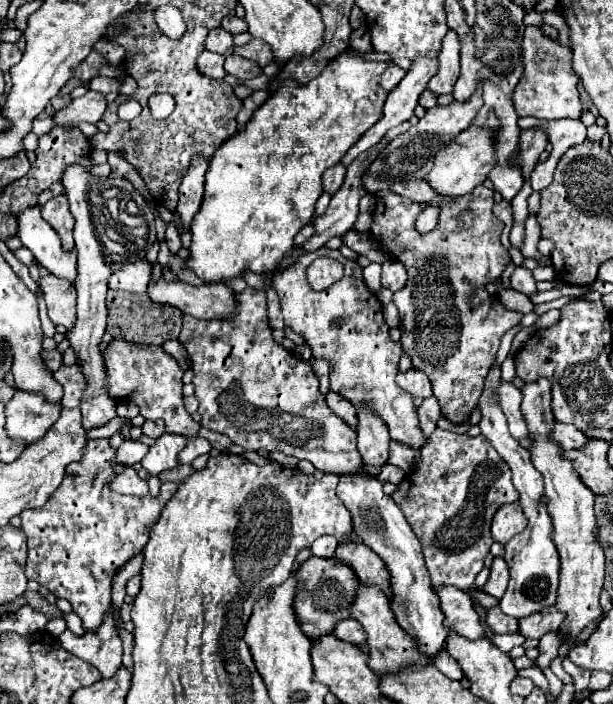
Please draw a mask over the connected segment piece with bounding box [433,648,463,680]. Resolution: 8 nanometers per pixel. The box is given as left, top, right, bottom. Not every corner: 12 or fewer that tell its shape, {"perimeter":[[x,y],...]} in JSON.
{"perimeter":[[439,654],[435,664],[447,678],[461,680],[461,668],[447,654]]}

